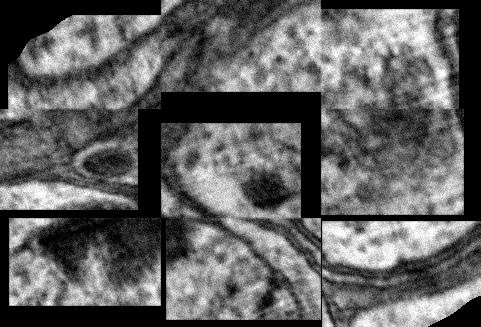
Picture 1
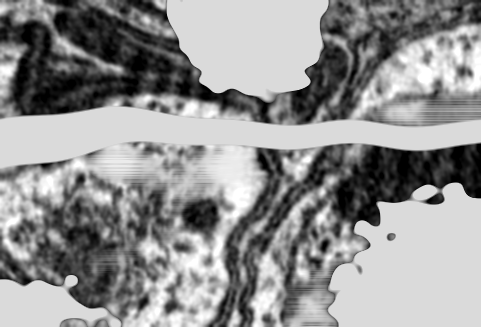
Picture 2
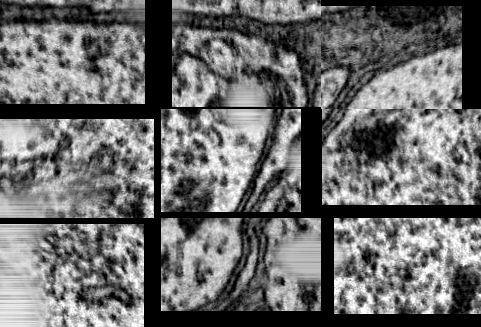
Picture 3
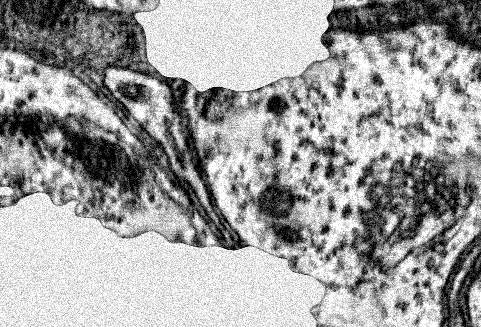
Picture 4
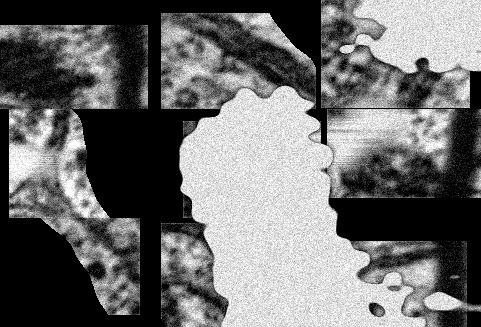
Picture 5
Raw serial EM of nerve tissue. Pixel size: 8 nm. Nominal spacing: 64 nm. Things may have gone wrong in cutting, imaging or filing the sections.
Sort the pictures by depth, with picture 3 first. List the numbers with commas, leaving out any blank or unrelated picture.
3, 4, 5, 1, 2

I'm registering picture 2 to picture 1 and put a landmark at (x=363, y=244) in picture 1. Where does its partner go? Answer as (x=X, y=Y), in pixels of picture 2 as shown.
(x=178, y=321)

